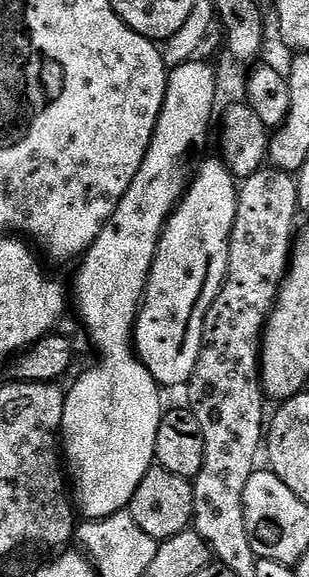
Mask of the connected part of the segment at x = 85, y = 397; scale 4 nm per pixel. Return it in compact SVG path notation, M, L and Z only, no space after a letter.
M193 59L173 68L168 75L168 86L166 87L166 95L162 103L162 111L158 115L158 123L156 130L152 136L150 147L146 151L146 155L142 159L142 167L138 167L138 175L134 175L134 179L130 183L130 187L126 191L126 195L122 195L122 199L118 203L118 207L113 211L110 220L102 227L102 231L98 235L98 239L88 248L82 260L79 262L80 270L76 273L76 309L80 312L80 321L84 324L84 329L88 332L88 337L92 340L94 348L100 352L100 362L92 365L76 382L72 385L72 390L67 390L64 399L64 414L62 415L62 423L60 424L59 436L62 438L62 457L66 462L66 473L70 478L71 488L74 490L74 505L78 510L81 518L89 521L97 521L103 517L109 517L115 513L123 513L127 510L129 503L134 499L134 491L138 491L138 483L142 483L142 479L149 473L156 459L156 439L158 437L158 423L162 416L162 408L160 409L160 393L161 386L156 384L156 380L150 375L150 371L142 364L139 357L134 352L134 330L136 327L136 317L140 313L140 307L144 300L144 291L148 287L148 276L152 270L154 263L154 255L156 248L160 242L160 235L164 231L164 224L168 222L168 216L172 214L176 204L188 189L188 183L194 176L194 162L201 156L200 152L204 149L204 144L208 141L208 128L213 128L214 117L212 121L212 104L216 101L216 73L201 59Z

